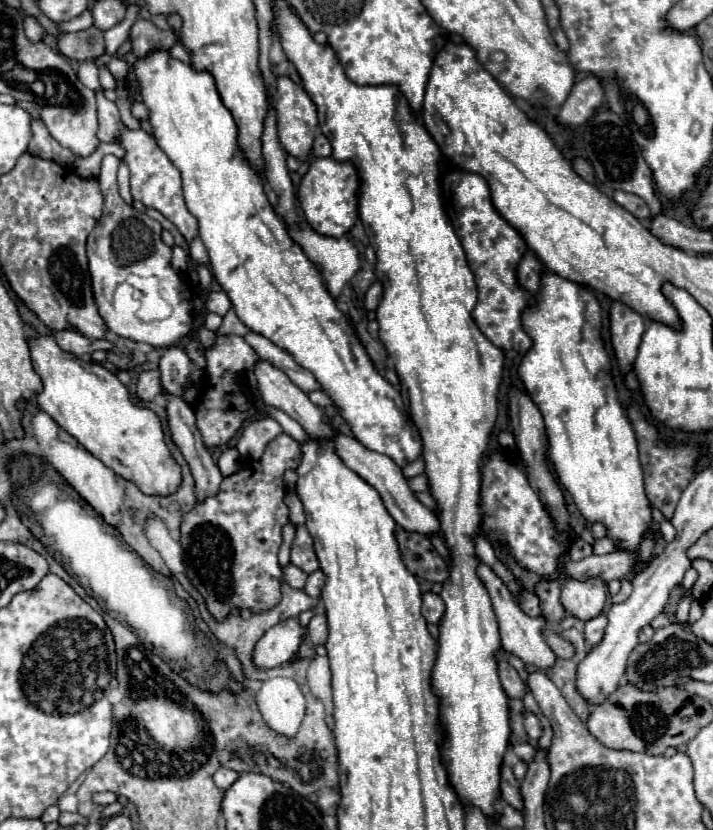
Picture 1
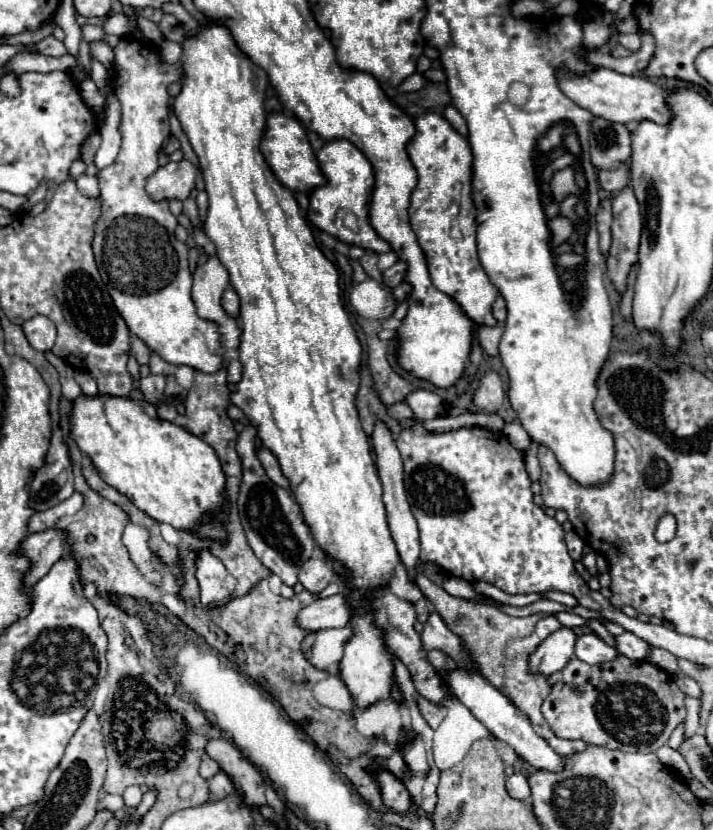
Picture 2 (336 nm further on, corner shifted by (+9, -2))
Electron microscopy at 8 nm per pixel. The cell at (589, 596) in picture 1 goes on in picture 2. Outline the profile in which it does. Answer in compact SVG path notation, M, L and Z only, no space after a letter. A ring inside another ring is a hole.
M561 626L561 630L549 634L549 638L545 638L537 646L537 650L529 656L531 670L543 672L547 676L561 670L573 656L575 640L577 640L577 636L575 636L573 628L567 628L567 626Z

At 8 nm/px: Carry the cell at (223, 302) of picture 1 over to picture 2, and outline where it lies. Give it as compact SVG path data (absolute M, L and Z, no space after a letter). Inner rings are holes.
M229 288L229 290L223 292L221 306L223 306L223 310L225 310L229 316L239 316L239 298L237 298L237 294L235 294L233 288Z

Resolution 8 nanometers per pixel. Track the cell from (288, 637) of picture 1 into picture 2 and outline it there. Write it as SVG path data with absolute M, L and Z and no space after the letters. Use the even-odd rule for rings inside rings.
M343 594L329 598L317 598L311 606L305 606L297 614L297 626L303 630L327 630L327 628L345 628L351 618L351 610L345 604Z

